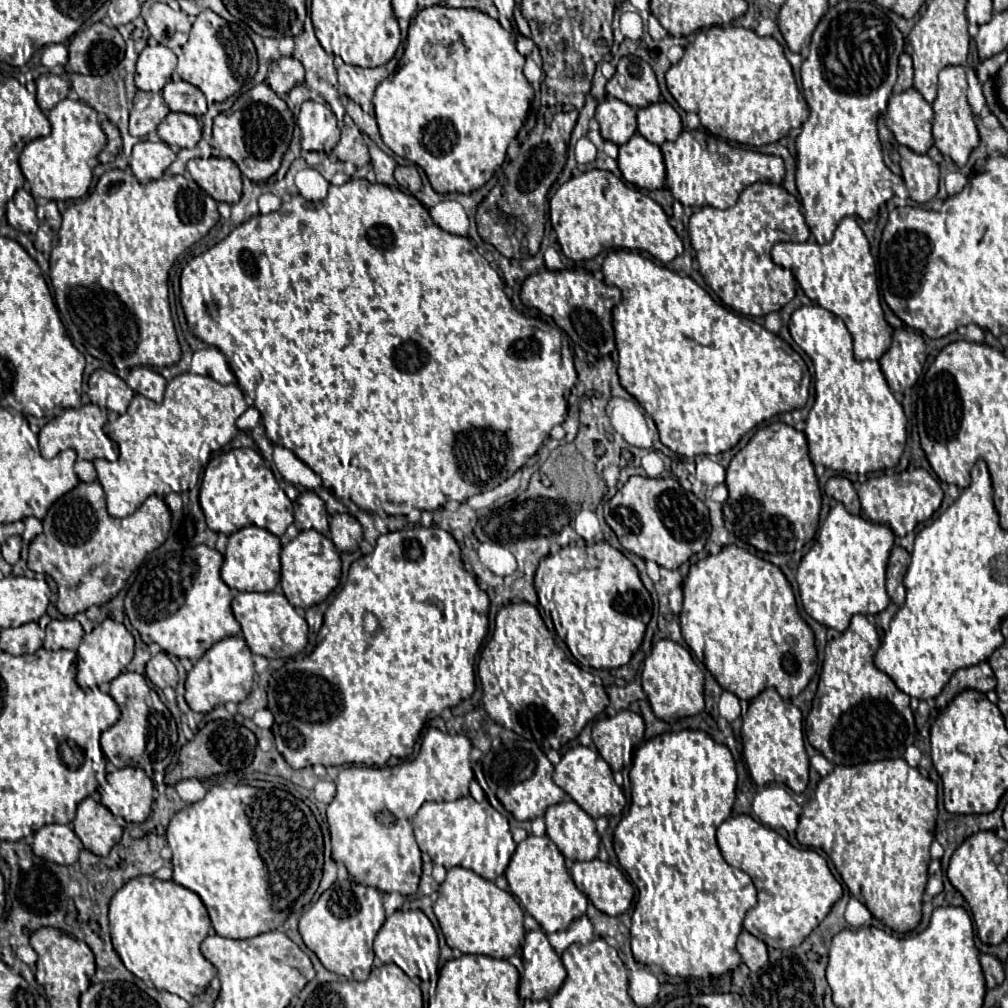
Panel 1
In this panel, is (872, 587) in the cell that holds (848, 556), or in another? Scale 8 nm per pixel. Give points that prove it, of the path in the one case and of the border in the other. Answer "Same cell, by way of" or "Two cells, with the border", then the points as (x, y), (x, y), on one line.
Same cell, by way of (860, 575)

